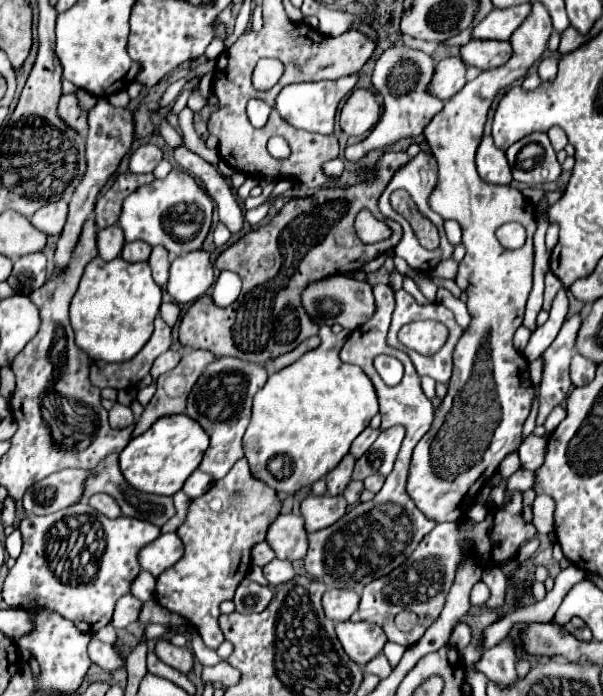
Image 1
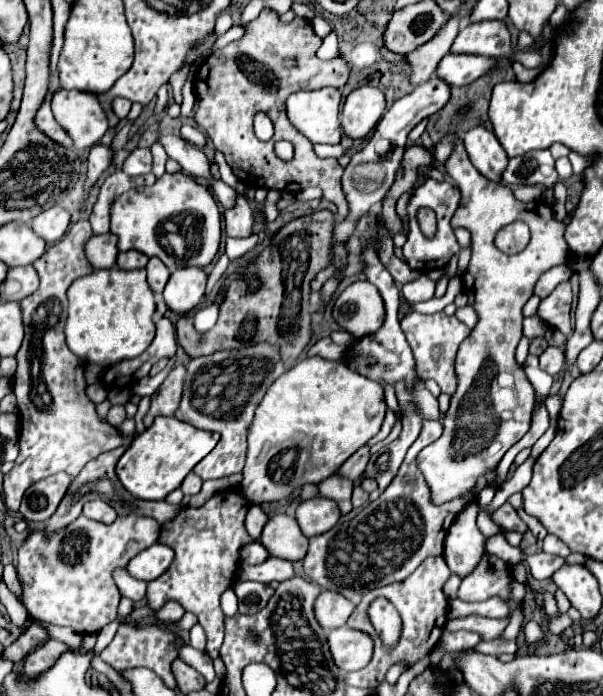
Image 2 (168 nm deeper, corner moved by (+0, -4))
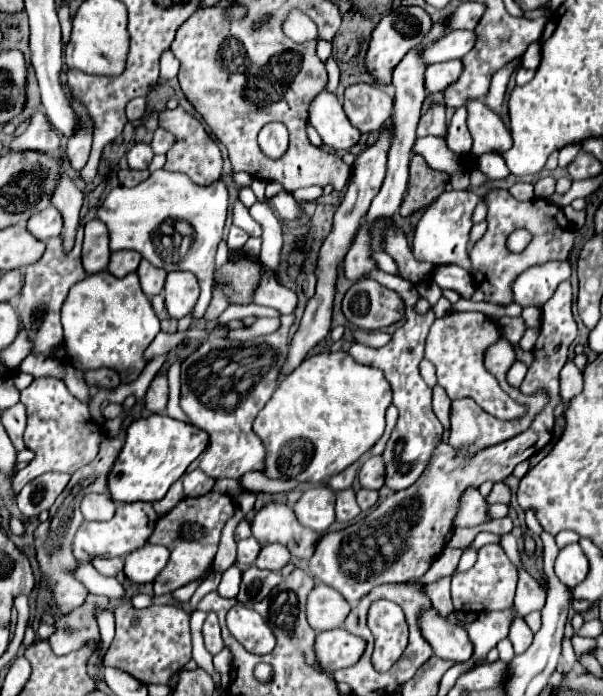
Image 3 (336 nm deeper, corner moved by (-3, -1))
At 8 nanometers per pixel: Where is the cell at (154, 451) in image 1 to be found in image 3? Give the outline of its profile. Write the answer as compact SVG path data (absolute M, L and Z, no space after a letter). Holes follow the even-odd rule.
M158 413L134 421L126 433L126 443L108 477L112 499L124 503L158 501L164 497L170 485L186 473L188 465L204 453L210 441L206 431Z

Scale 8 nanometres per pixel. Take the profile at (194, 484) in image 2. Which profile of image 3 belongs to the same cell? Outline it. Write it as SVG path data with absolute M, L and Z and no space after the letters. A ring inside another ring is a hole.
M194 469L190 473L184 475L184 495L186 497L200 497L200 495L206 495L212 491L214 487L214 479L208 477L204 471L200 469Z

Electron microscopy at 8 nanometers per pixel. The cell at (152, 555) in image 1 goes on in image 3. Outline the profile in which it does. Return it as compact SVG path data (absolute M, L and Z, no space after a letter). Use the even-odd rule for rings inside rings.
M146 543L142 549L124 557L124 573L132 583L152 583L166 567L170 551L164 545Z

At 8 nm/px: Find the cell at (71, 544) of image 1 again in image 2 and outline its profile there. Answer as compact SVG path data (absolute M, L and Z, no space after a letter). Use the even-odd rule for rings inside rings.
M79 516L63 532L43 540L43 532L33 532L19 550L17 574L23 584L23 604L27 612L43 622L69 626L77 634L95 634L117 618L119 590L111 572L149 548L159 538L159 522L149 516L117 516L113 524L103 524Z

